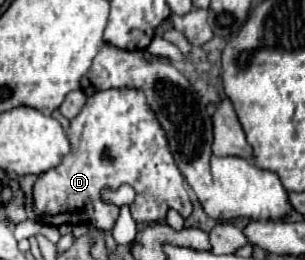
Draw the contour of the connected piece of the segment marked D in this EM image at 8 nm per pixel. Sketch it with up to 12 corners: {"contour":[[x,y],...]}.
{"contour":[[135,89],[89,97],[71,151],[39,175],[45,225],[111,231],[191,215],[163,129]]}

